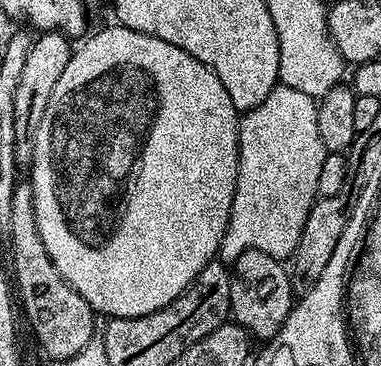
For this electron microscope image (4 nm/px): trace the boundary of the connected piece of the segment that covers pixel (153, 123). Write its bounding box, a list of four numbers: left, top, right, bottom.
[29,23,240,318]

